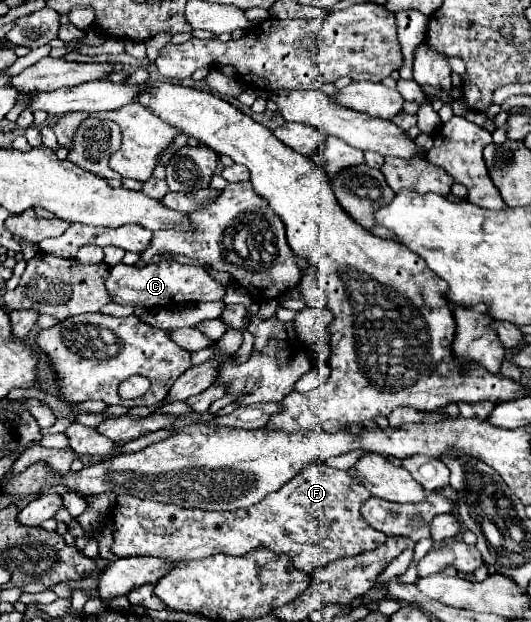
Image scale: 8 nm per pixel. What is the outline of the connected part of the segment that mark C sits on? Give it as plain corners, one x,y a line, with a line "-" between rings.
160,261
144,267
130,267
118,263
110,269
110,277
106,279
108,295
114,303
132,305
132,307
174,307
184,303
198,301
220,301
226,295
226,287
210,277
210,273
202,267
182,265
178,261

